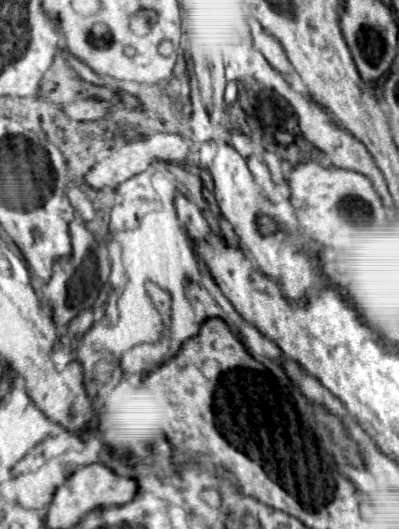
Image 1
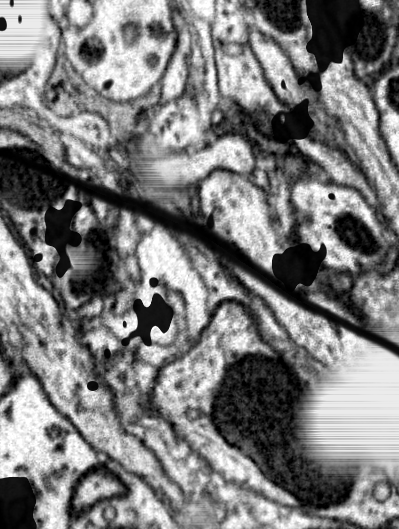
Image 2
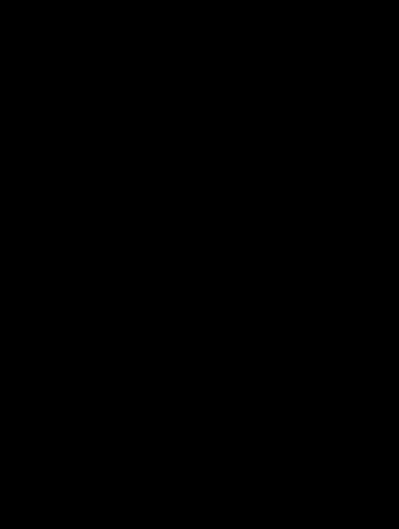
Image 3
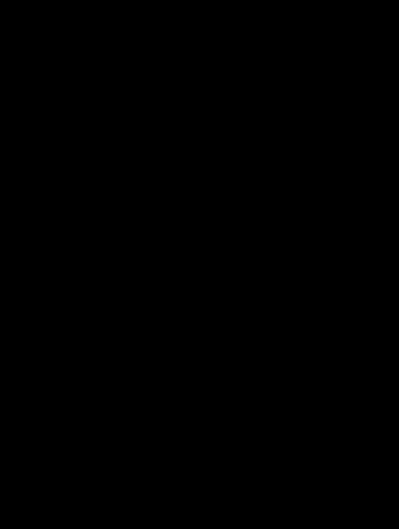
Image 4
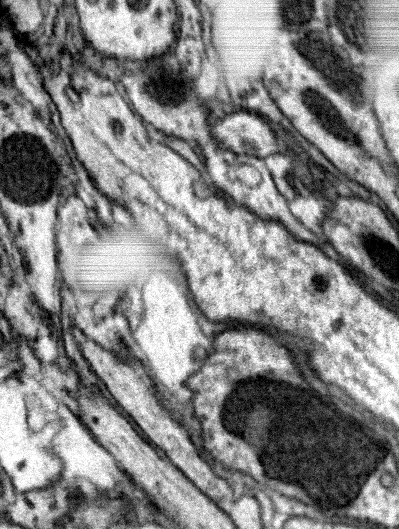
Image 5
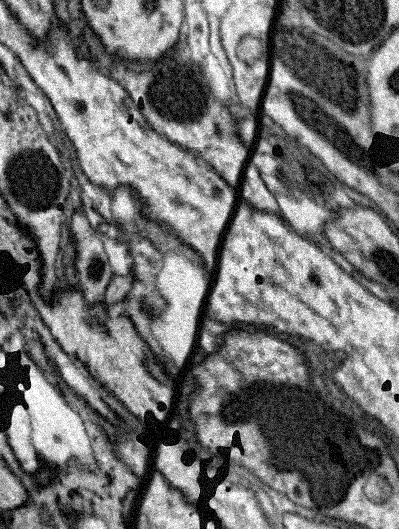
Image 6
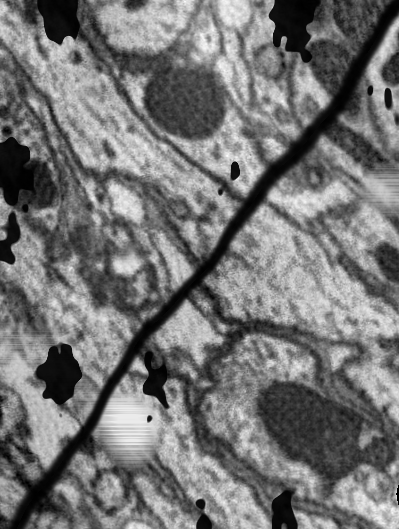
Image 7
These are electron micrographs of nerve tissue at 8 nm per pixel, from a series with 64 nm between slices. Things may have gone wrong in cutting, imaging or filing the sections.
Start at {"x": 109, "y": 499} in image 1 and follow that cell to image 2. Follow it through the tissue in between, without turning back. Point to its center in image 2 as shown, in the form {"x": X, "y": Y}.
{"x": 98, "y": 485}

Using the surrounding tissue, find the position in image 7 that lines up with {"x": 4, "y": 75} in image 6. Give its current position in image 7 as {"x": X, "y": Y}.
{"x": 4, "y": 79}

